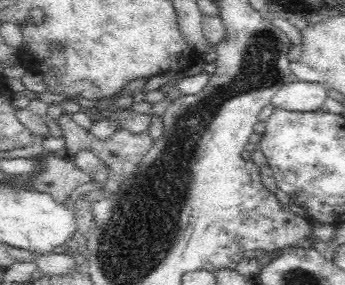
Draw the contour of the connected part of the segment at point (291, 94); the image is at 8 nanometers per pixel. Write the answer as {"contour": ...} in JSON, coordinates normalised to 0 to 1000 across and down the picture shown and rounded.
{"contour":[[[849,284],[794,326],[786,365],[829,389],[916,389],[951,347],[951,305],[925,288]]]}

